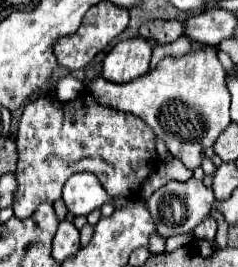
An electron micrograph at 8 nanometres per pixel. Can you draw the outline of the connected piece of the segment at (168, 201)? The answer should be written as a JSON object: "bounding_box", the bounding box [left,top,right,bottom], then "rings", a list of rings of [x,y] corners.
{"bounding_box":[147,177,215,239],"rings":[[[191,177],[189,181],[169,181],[161,189],[157,189],[149,197],[147,207],[149,207],[151,215],[155,217],[155,225],[159,229],[159,235],[167,239],[167,237],[173,237],[173,235],[191,233],[211,213],[213,203],[215,203],[213,191],[209,187],[205,187],[203,181]]]}

